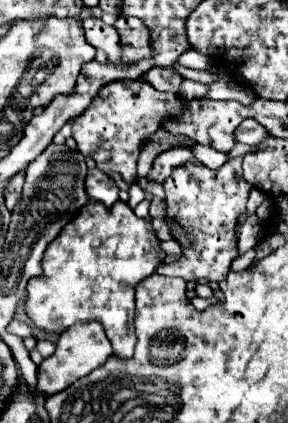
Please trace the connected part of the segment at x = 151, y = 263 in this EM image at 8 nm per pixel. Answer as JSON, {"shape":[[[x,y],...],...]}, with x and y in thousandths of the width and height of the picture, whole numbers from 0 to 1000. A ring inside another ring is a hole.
{"shape":[[[410,473],[382,492],[368,492],[354,478],[306,478],[160,586],[146,652],[97,667],[90,742],[132,775],[153,775],[167,785],[215,785],[264,761],[347,757],[375,804],[389,809],[396,837],[417,846],[458,846],[472,818],[472,809],[458,809],[451,799],[465,757],[465,681],[486,662],[528,652],[569,610],[576,596],[556,586],[556,567],[535,553],[528,525],[479,515],[438,478]]]}

